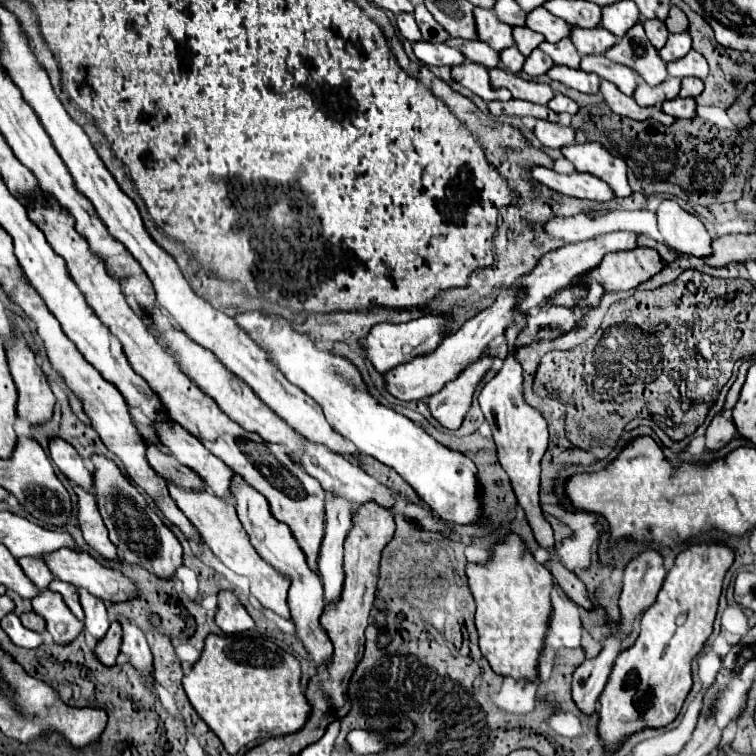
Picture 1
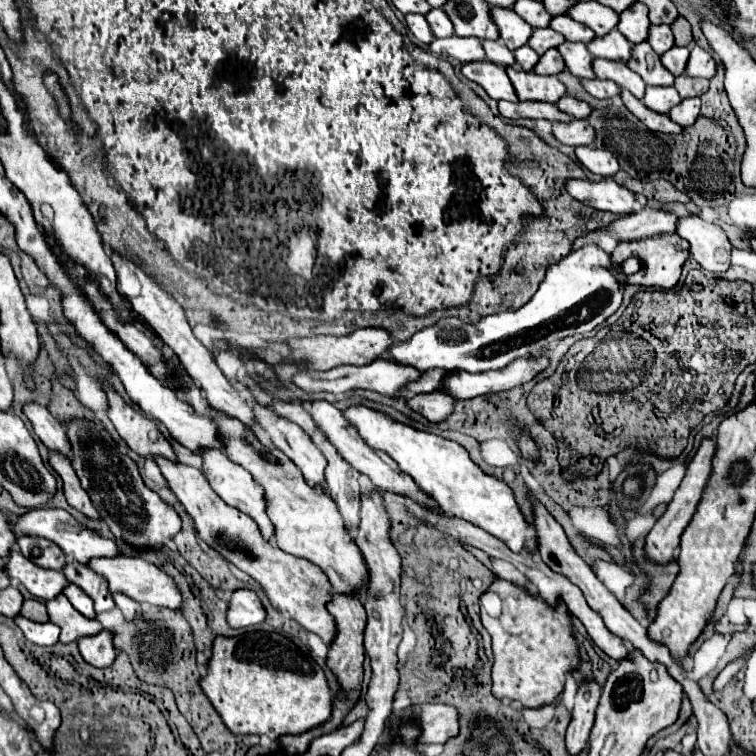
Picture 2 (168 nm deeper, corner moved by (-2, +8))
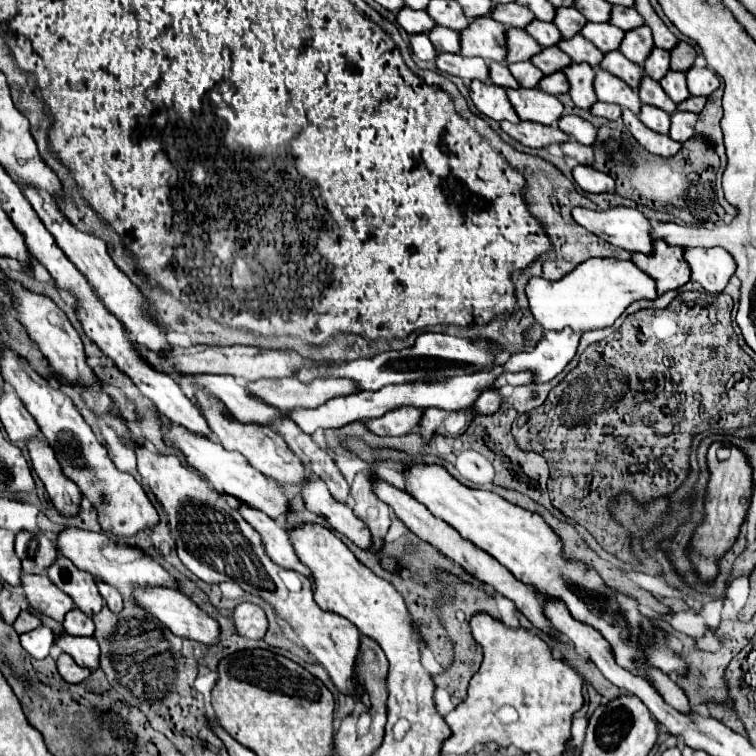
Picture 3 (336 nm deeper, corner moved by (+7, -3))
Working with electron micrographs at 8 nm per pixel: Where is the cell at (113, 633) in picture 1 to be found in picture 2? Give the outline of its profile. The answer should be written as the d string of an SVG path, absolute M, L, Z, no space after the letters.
M106 630L96 636L78 640L78 650L80 650L82 658L96 668L106 668L116 658L116 650L112 646L112 634Z

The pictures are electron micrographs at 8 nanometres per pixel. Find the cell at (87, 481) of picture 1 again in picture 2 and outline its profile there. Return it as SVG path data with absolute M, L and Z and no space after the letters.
M26 402L22 406L22 412L30 420L34 434L44 442L44 446L48 450L62 452L64 456L70 456L70 444L68 444L64 426L46 408L38 406L36 402Z

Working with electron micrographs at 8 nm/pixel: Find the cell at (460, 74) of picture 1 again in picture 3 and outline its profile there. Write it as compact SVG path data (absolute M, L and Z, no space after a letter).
M471 81L469 95L471 95L473 103L477 105L479 113L483 113L495 121L503 121L503 119L507 119L511 123L519 121L503 87L497 87L497 85L485 83L485 81Z

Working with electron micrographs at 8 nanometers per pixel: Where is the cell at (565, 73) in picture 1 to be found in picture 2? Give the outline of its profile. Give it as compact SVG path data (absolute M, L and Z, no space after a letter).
M582 80L582 84L584 84L584 88L586 88L586 92L590 92L594 98L614 98L614 96L618 96L618 92L620 92L620 88L618 88L618 84L614 84L614 82L610 82L610 80Z

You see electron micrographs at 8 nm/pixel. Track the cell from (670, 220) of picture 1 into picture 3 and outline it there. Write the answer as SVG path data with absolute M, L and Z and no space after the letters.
M685 247L683 251L691 267L691 279L709 293L721 293L735 273L733 257L721 247Z

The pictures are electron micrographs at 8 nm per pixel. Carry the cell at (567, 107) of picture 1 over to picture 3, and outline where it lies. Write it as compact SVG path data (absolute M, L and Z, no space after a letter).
M563 115L559 121L557 121L559 129L565 131L571 139L583 143L583 145L593 145L593 139L595 139L595 127L585 121L583 117L579 115Z

